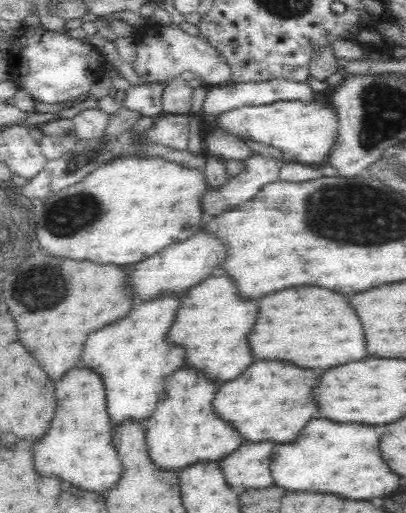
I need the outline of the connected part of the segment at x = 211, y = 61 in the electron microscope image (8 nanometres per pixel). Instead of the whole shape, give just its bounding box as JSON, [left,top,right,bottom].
[133,23,231,86]

